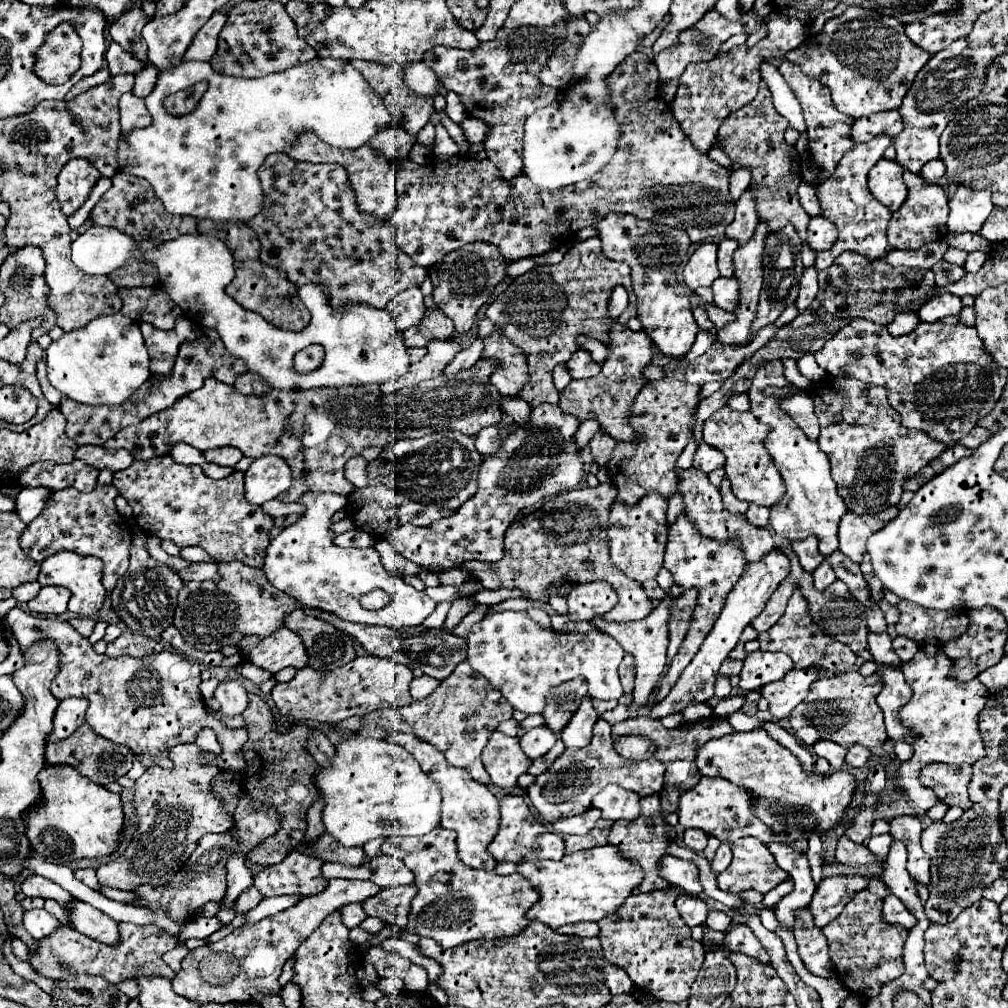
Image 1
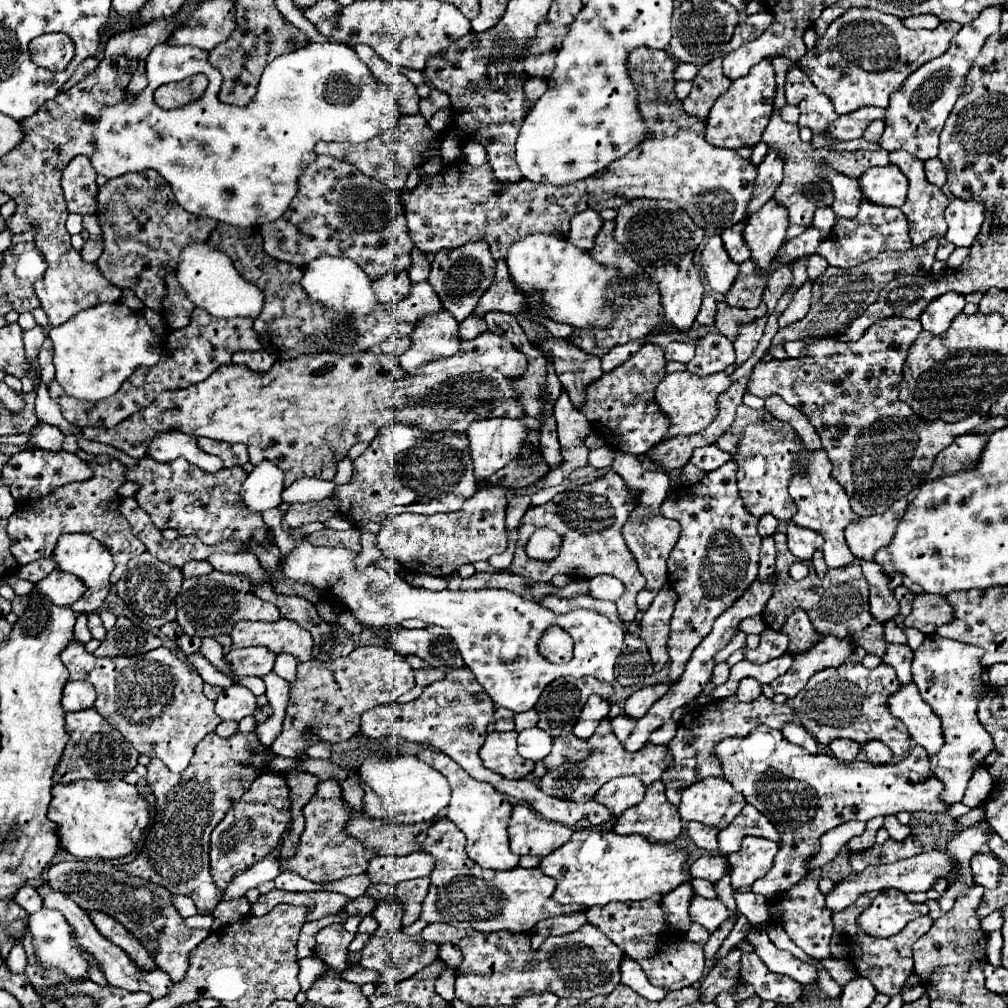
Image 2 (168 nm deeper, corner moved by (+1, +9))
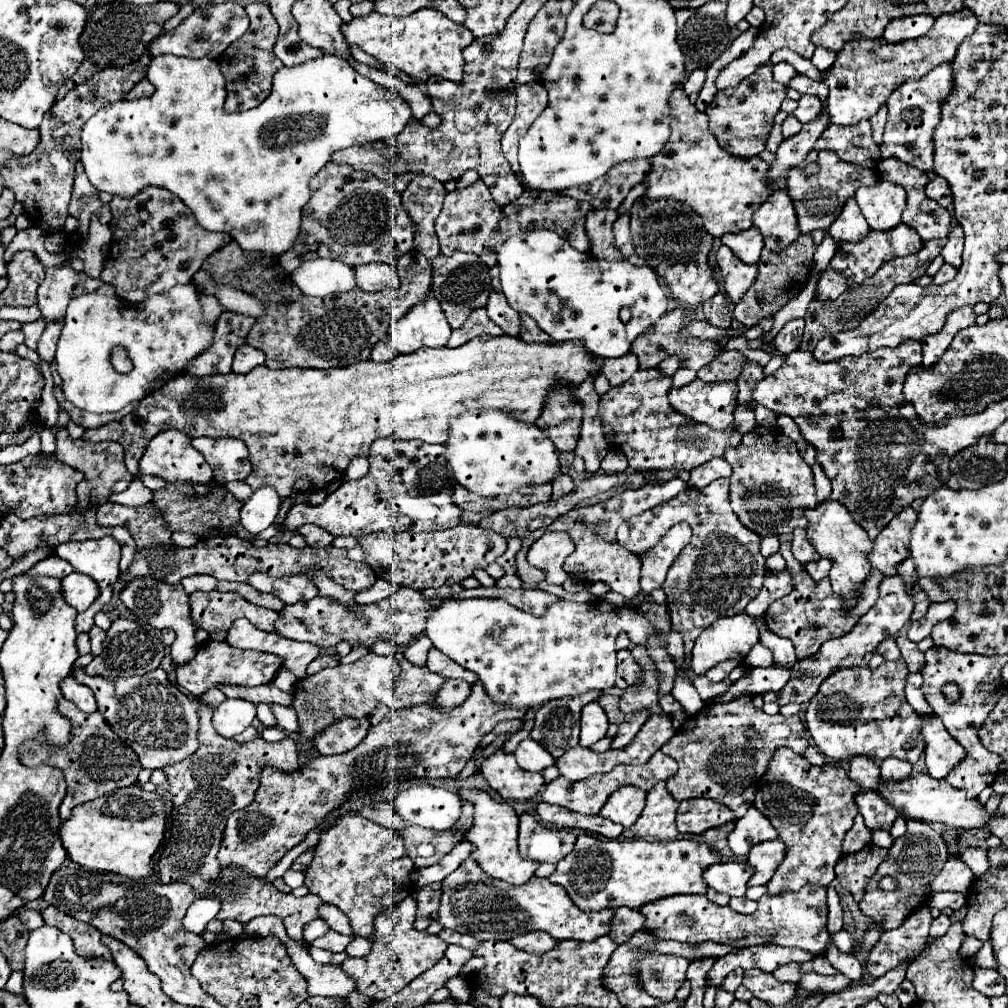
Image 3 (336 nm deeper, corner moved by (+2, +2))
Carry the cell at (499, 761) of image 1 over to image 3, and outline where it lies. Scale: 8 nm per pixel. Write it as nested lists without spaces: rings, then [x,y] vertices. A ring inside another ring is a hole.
[[[497,751],[483,761],[481,773],[491,789],[495,789],[505,801],[529,801],[545,785],[541,773],[521,771],[515,757],[505,755],[503,751]]]

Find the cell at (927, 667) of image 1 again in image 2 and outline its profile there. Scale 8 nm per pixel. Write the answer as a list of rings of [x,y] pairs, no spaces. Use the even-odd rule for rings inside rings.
[[[930,634],[914,652],[912,660],[912,680],[916,682],[920,696],[926,700],[926,704],[930,704],[942,722],[944,746],[940,748],[938,756],[928,756],[928,760],[930,768],[934,768],[934,774],[944,784],[942,800],[946,800],[946,804],[962,800],[974,768],[980,766],[994,748],[990,734],[982,728],[976,716],[978,702],[988,690],[988,672],[978,662],[980,656],[982,648],[978,646]]]

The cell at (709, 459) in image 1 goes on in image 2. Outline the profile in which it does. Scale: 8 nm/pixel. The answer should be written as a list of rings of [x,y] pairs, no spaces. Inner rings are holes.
[[[708,444],[706,448],[698,448],[698,452],[694,452],[694,456],[690,458],[690,462],[700,468],[700,470],[716,470],[720,468],[724,462],[728,462],[732,456],[720,448],[716,448],[716,444]]]

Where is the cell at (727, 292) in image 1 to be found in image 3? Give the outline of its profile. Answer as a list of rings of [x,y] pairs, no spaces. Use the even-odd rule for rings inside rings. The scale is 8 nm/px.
[[[799,235],[797,241],[793,241],[785,251],[773,253],[773,251],[763,251],[759,259],[759,275],[753,283],[753,287],[745,293],[745,297],[737,303],[733,315],[743,327],[755,327],[761,319],[773,317],[783,305],[787,305],[797,293],[803,289],[807,283],[811,271],[813,271],[813,253],[815,253],[815,243],[811,235]]]

